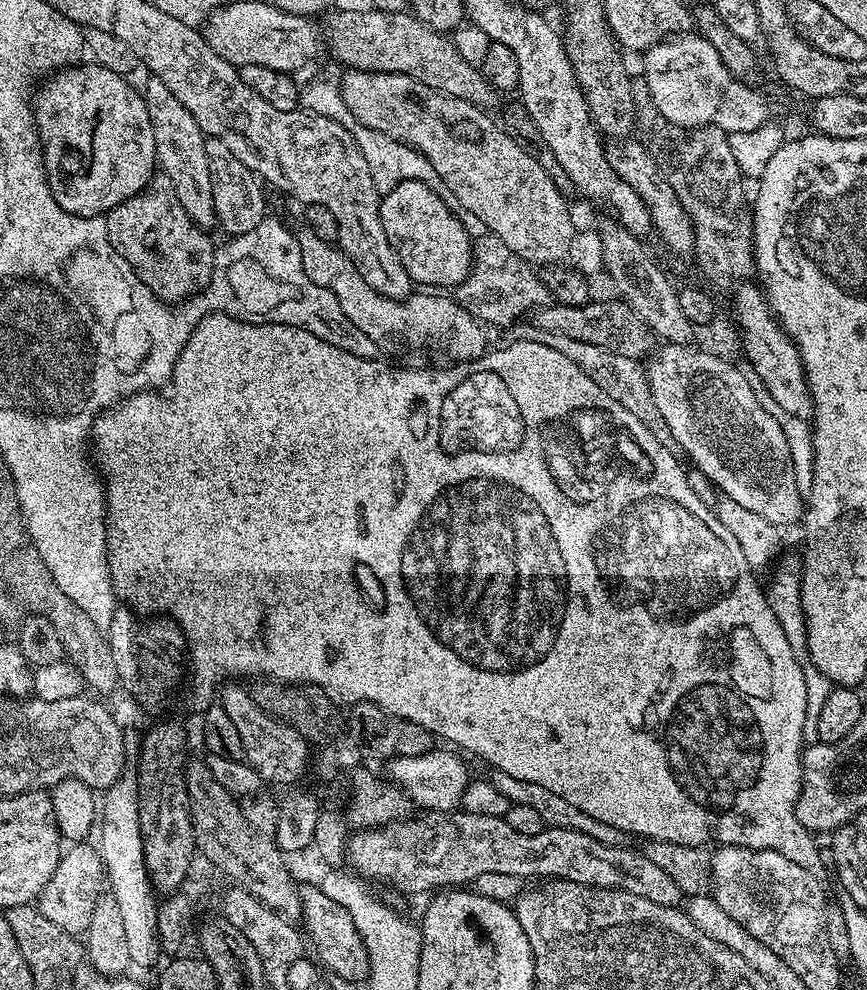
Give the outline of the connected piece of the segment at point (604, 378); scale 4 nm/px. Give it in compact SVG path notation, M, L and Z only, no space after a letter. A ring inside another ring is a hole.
M517 322L511 325L510 332L512 332L510 334L512 340L538 342L542 346L550 346L550 350L558 350L562 354L566 354L566 358L570 358L570 362L574 362L574 366L578 366L578 370L582 370L586 374L586 378L590 378L590 382L594 382L594 386L598 386L598 390L602 390L602 394L610 394L610 398L614 398L614 402L618 402L618 406L626 406L626 410L630 410L630 414L634 414L634 418L641 420L650 430L650 434L654 434L654 438L658 438L658 442L666 445L673 443L666 422L662 422L662 418L654 406L648 378L639 361L626 358L622 354L614 354L610 350L602 350L602 346L589 346L587 342L577 342L574 338L549 334L546 330L538 330L530 322Z

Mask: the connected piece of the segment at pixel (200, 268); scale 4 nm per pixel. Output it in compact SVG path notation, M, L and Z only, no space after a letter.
M162 174L153 175L152 181L134 198L128 198L118 206L114 206L106 214L108 237L130 262L134 274L147 288L165 302L183 302L190 296L202 292L210 282L216 248L205 229L198 227L182 210L182 202L178 202L178 194L174 194L174 186L170 178Z

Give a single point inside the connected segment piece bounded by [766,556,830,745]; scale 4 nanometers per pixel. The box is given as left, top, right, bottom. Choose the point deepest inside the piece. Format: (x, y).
(782, 592)

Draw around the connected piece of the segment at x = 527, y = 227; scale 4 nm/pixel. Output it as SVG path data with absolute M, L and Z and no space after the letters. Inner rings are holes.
M348 70L339 77L342 102L346 102L346 110L362 122L370 130L378 130L378 134L386 134L386 138L394 138L399 144L410 146L422 153L434 166L438 178L446 182L450 194L471 210L477 218L486 222L491 235L502 238L518 258L533 266L556 266L568 260L568 246L574 235L572 216L568 213L569 201L559 193L558 187L550 180L549 175L539 165L533 153L527 152L507 136L503 127L488 117L485 109L466 102L462 98L447 96L436 92L430 86L422 86L414 78L406 74L393 72L357 72Z

